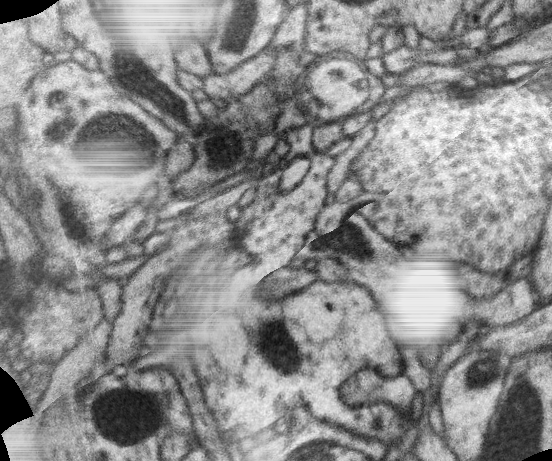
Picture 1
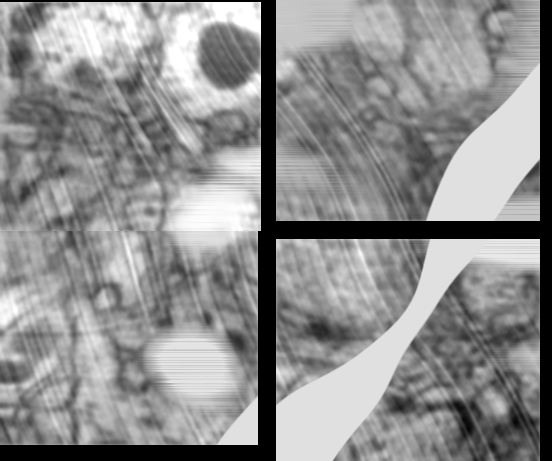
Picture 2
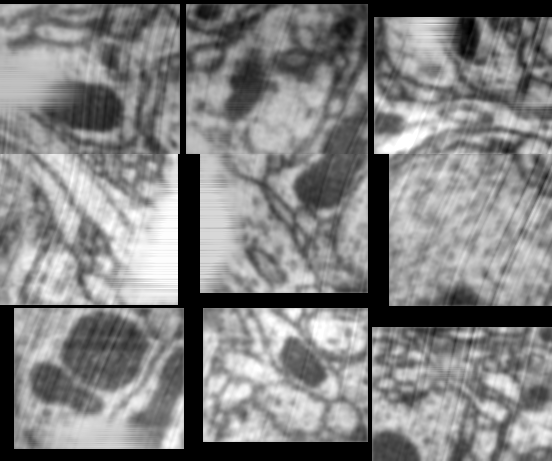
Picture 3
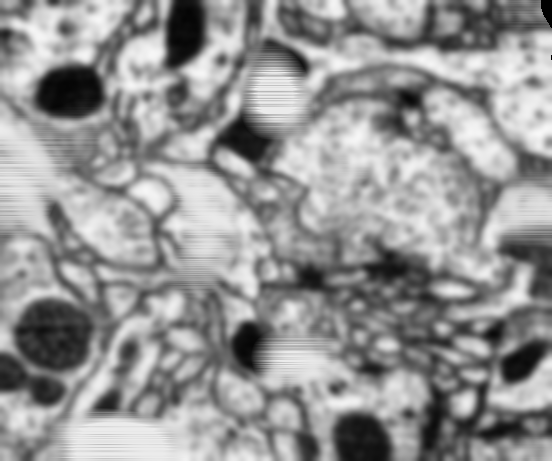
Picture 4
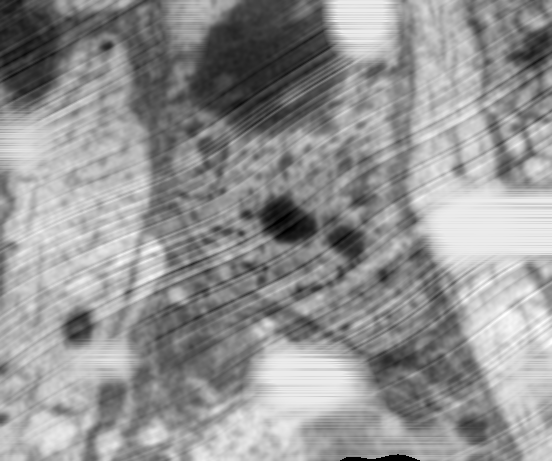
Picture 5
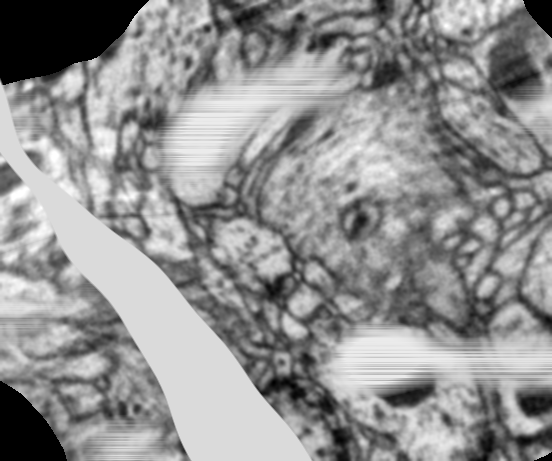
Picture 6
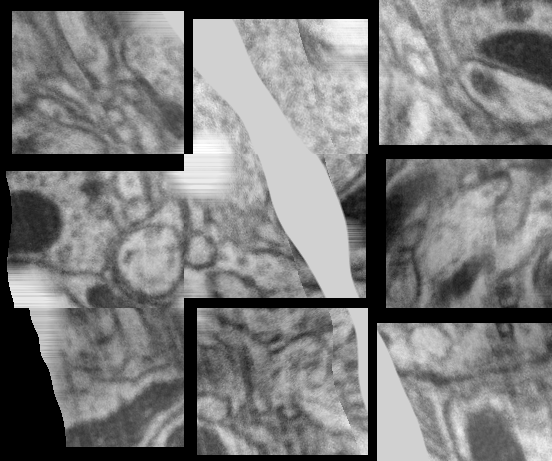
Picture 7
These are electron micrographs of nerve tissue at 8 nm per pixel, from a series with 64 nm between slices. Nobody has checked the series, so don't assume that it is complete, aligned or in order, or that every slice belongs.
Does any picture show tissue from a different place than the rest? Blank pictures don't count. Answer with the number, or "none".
5

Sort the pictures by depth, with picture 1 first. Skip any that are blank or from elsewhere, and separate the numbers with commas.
1, 7, 3, 4, 2, 6

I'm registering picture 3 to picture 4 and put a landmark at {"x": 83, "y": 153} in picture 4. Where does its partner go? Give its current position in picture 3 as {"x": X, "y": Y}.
{"x": 111, "y": 159}

